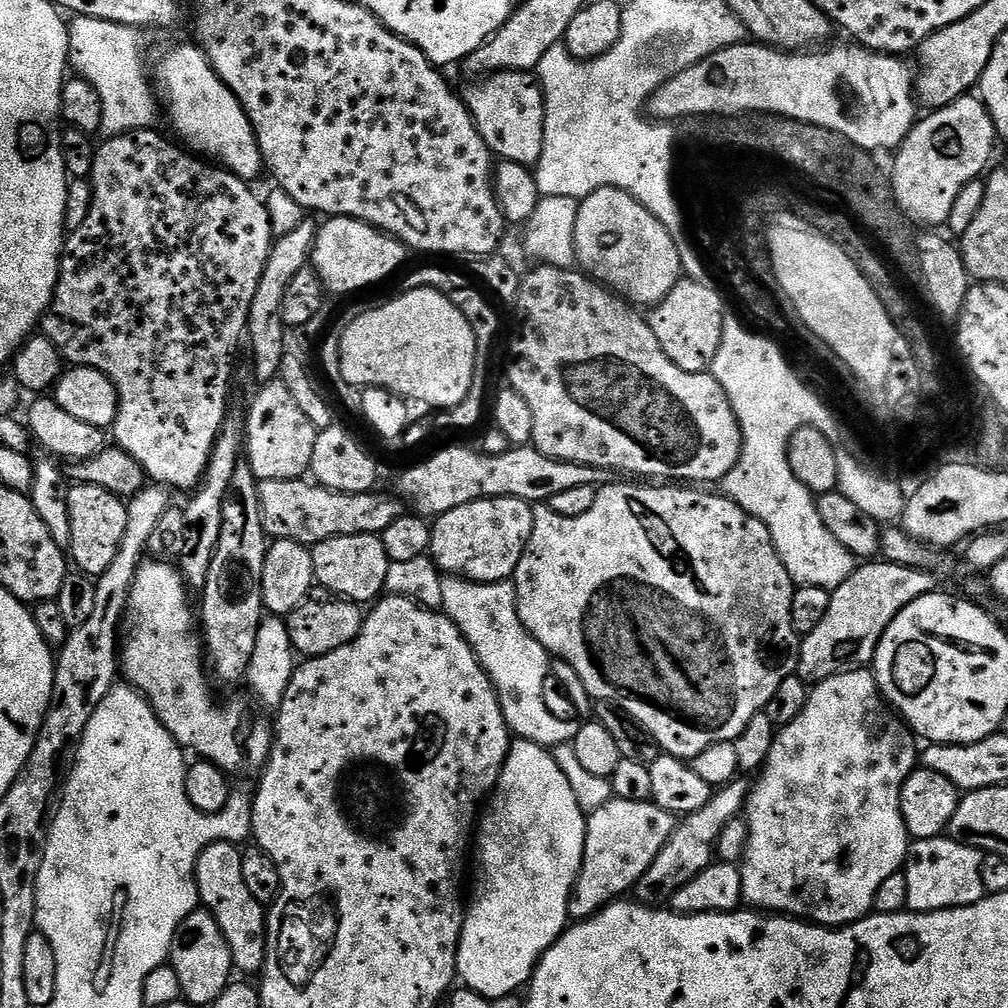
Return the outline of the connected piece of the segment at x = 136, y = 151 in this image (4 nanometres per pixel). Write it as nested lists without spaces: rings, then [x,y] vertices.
[[[156,130],[128,132],[125,136],[113,136],[103,142],[104,145],[101,143],[97,147],[94,170],[90,177],[90,214],[86,214],[86,222],[82,222],[82,226],[78,226],[78,230],[71,232],[64,241],[60,277],[56,283],[56,293],[52,295],[52,304],[42,317],[42,335],[54,342],[61,357],[69,365],[93,368],[110,378],[120,403],[116,421],[110,429],[111,439],[112,436],[116,439],[113,440],[115,447],[129,455],[149,481],[169,490],[192,490],[204,478],[214,442],[230,411],[228,383],[232,380],[232,355],[236,347],[242,344],[242,337],[248,327],[248,311],[254,302],[254,290],[258,290],[262,270],[266,270],[268,255],[274,243],[270,214],[265,201],[248,189],[251,188],[249,181],[240,180],[232,172],[189,154],[183,147],[175,148],[166,137],[159,136]]]

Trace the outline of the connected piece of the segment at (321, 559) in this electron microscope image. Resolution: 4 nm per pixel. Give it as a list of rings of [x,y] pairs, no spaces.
[[[358,534],[330,538],[321,544],[311,545],[310,551],[314,562],[315,583],[319,587],[321,584],[322,587],[329,588],[333,597],[368,606],[384,592],[386,570],[390,561],[379,536]]]

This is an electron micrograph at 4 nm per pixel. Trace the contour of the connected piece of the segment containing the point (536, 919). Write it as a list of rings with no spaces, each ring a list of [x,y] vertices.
[[[513,739],[512,745],[508,747],[506,762],[502,766],[502,774],[498,778],[496,788],[487,801],[482,815],[479,817],[478,827],[474,832],[474,856],[480,859],[480,881],[476,884],[476,897],[473,898],[472,904],[470,900],[467,905],[464,914],[464,928],[460,931],[460,944],[456,948],[456,971],[463,987],[473,988],[487,1000],[495,1001],[503,996],[519,993],[532,979],[532,974],[536,971],[536,966],[544,953],[569,927],[568,903],[584,861],[587,825],[586,813],[578,806],[578,798],[574,798],[574,790],[570,786],[570,782],[566,782],[566,774],[562,774],[562,770],[558,767],[558,762],[553,758],[551,751],[543,748],[541,744],[535,744],[529,740]]]

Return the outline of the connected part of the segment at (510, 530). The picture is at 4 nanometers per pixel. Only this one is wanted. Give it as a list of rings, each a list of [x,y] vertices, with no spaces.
[[[494,496],[466,502],[466,506],[458,506],[435,517],[430,549],[433,562],[441,573],[475,580],[478,584],[512,580],[534,530],[532,510],[533,505],[526,500]]]

